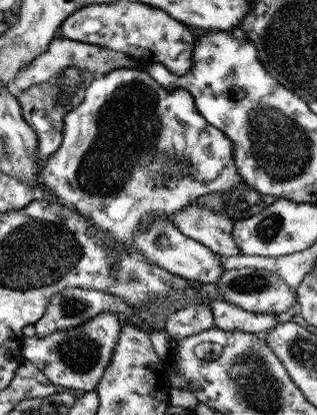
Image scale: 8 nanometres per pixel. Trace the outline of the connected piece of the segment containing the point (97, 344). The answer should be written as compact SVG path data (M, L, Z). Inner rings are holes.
M102 311L94 319L88 319L77 327L56 331L45 337L26 337L21 342L25 360L37 367L53 385L91 391L108 368L120 333L120 324L110 311Z

